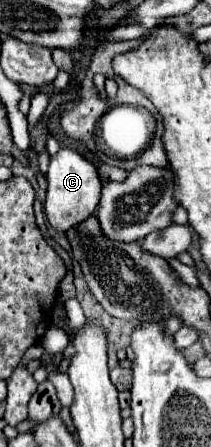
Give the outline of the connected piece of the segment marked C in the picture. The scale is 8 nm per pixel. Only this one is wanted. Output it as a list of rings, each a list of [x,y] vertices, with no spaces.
[[[61,148],[49,160],[47,170],[47,198],[45,198],[45,214],[53,228],[59,232],[67,232],[71,226],[83,222],[91,216],[101,200],[101,180],[97,176],[97,168],[75,148]]]

